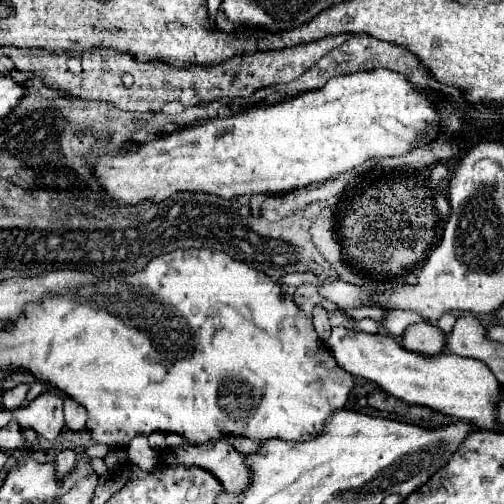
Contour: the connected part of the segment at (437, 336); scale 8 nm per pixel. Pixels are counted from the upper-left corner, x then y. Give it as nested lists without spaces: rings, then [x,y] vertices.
[[[420,321],[416,325],[410,325],[402,333],[402,345],[408,347],[410,351],[424,355],[442,353],[444,343],[446,343],[446,333],[436,323],[430,321]]]

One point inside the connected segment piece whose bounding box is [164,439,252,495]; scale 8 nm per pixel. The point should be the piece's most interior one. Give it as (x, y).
(219, 457)

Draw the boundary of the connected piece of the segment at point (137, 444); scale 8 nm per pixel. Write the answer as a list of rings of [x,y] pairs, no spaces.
[[[138,433],[130,441],[130,461],[138,467],[154,469],[154,465],[158,463],[158,452],[148,445],[148,435]]]

